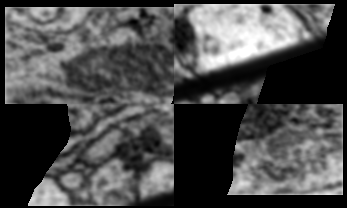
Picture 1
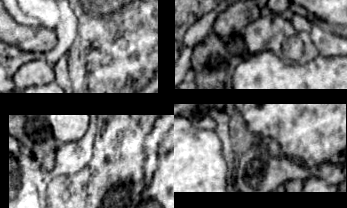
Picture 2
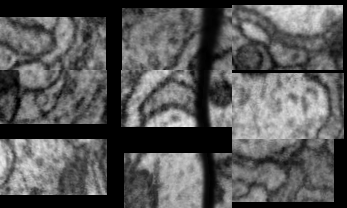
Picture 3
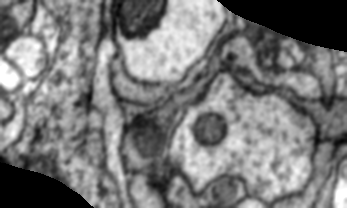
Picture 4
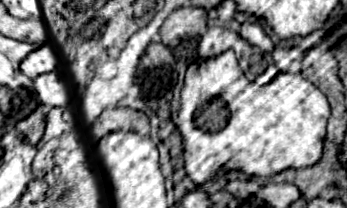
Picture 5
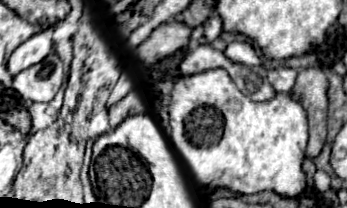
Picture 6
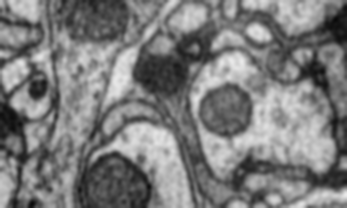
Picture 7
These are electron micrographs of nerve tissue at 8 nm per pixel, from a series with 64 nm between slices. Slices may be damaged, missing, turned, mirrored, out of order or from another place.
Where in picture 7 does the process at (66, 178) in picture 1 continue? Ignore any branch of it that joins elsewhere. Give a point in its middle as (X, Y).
(230, 7)

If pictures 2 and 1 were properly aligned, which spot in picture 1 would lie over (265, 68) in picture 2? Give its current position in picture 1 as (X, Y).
(146, 188)

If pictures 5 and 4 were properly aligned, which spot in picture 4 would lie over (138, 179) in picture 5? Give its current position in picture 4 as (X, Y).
(176, 48)

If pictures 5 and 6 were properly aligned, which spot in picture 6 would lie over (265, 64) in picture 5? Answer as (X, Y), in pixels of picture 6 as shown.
(259, 80)

